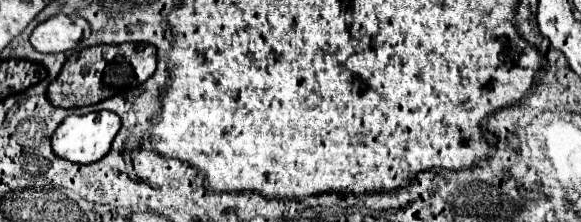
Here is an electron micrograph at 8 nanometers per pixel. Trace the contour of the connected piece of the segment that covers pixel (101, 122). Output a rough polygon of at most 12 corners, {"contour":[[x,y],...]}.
{"contour":[[110,110],[68,116],[52,150],[78,164],[108,154],[122,122]]}

